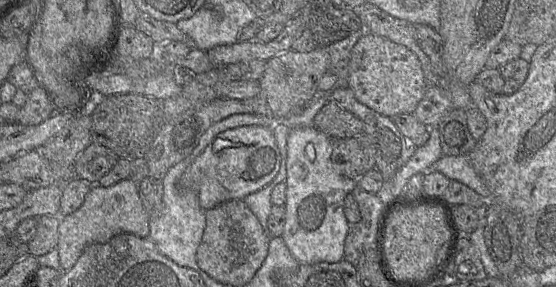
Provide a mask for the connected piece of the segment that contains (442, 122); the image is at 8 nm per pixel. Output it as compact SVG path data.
M450 109L435 125L443 155L468 155L476 140L467 127L466 109Z

